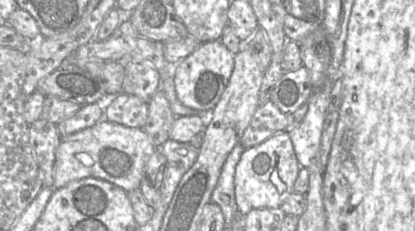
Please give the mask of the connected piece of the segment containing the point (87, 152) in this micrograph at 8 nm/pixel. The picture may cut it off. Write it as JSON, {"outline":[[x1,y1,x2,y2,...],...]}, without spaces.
{"outline":[[100,121,92,127,68,136,63,136,55,152,53,189,83,178,97,178,132,191,140,188,146,162,157,149,148,135,139,128,126,127,118,123]]}

